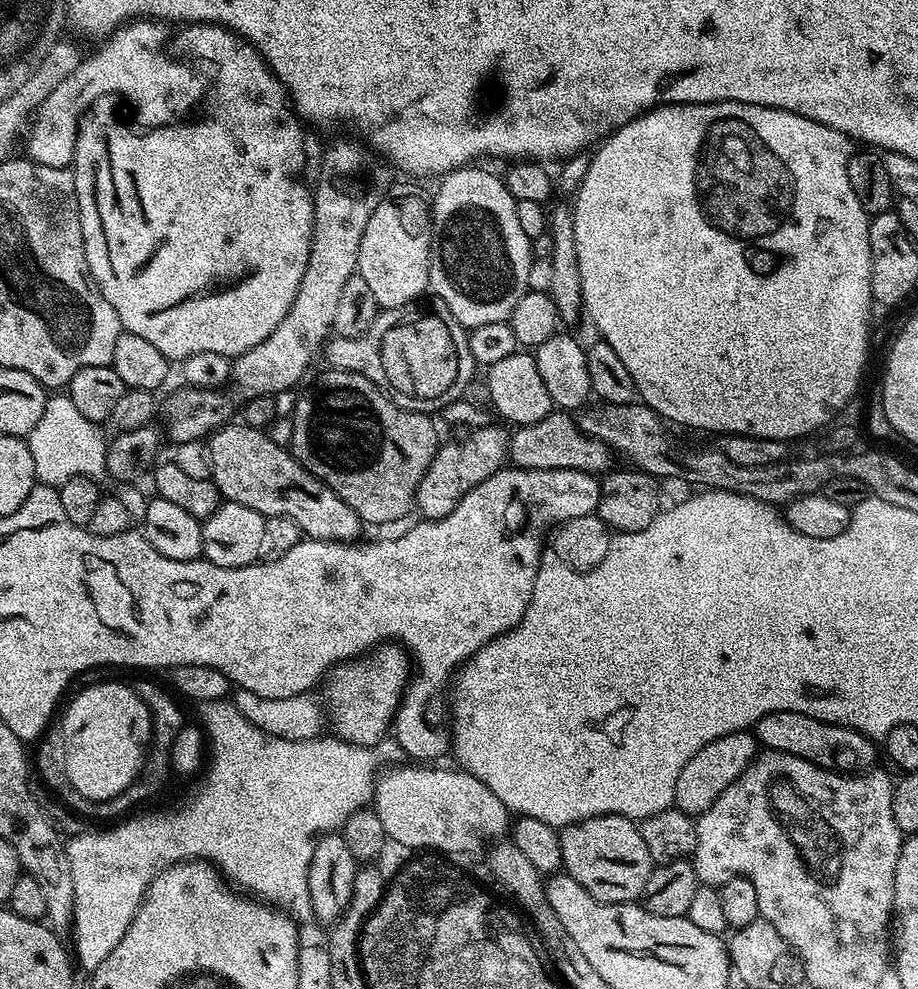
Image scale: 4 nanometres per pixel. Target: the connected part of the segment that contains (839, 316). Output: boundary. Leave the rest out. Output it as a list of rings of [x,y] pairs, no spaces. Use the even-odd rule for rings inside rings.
[[[729,102],[727,104],[661,104],[637,116],[628,124],[623,124],[591,153],[586,178],[574,192],[576,204],[574,203],[572,214],[574,242],[578,250],[578,274],[581,275],[583,311],[587,318],[589,316],[592,319],[593,326],[600,331],[599,339],[608,344],[610,350],[614,350],[618,358],[622,358],[626,370],[630,370],[630,378],[634,378],[639,399],[655,410],[669,425],[681,424],[684,428],[697,428],[700,432],[716,432],[715,434],[725,436],[753,436],[759,440],[770,438],[793,442],[792,440],[798,439],[799,436],[808,436],[819,428],[827,429],[837,419],[835,416],[851,402],[852,395],[860,388],[860,379],[864,376],[864,363],[868,360],[868,319],[872,316],[872,308],[874,309],[870,286],[870,270],[872,269],[870,234],[868,233],[870,217],[862,210],[862,202],[858,202],[858,194],[854,194],[854,186],[850,186],[850,174],[846,174],[846,166],[850,162],[853,151],[854,141],[851,136],[834,130],[830,126],[822,126],[822,122],[814,122],[810,118],[802,118],[798,114],[777,108]]]

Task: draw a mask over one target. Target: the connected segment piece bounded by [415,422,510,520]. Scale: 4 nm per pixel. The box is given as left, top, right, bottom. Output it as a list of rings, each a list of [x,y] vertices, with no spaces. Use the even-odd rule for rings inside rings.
[[[490,422],[484,428],[471,429],[461,440],[452,440],[441,443],[437,448],[422,482],[416,487],[415,507],[420,508],[420,516],[425,520],[437,520],[454,510],[458,502],[474,486],[486,482],[500,468],[505,467],[508,460],[508,442],[510,432],[507,427],[499,423]]]

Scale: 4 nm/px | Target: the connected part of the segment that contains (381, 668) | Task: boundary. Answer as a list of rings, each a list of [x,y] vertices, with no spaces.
[[[395,642],[378,644],[351,660],[335,665],[322,684],[322,704],[326,709],[331,731],[348,744],[379,745],[379,740],[387,732],[389,735],[393,727],[396,707],[404,699],[404,689],[409,683],[410,657],[407,651]]]

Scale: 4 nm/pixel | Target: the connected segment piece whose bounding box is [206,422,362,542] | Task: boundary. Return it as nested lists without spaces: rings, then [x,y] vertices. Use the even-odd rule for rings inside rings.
[[[229,422],[224,427],[216,429],[206,440],[208,464],[212,467],[210,479],[216,484],[216,489],[225,501],[233,500],[242,506],[250,506],[250,510],[258,510],[266,518],[270,516],[294,518],[301,533],[313,540],[356,542],[361,539],[359,536],[362,521],[358,518],[358,514],[354,514],[354,510],[350,510],[350,506],[346,506],[346,502],[342,502],[342,498],[338,498],[338,494],[334,494],[334,490],[330,490],[318,477],[306,471],[287,447],[275,445],[267,431],[249,427],[244,422],[236,423]]]

